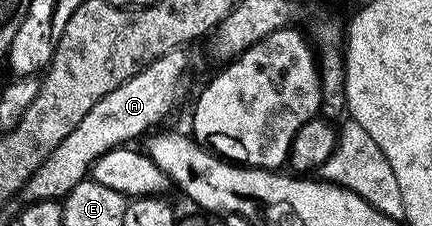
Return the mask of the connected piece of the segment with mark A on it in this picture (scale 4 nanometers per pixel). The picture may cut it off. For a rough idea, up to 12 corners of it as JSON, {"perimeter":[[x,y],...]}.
{"perimeter":[[173,49],[108,91],[26,180],[65,199],[109,149],[149,134],[190,69]]}

